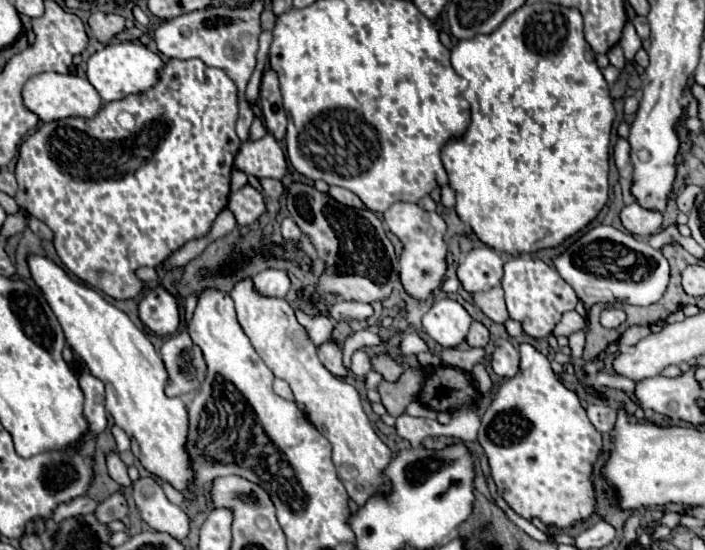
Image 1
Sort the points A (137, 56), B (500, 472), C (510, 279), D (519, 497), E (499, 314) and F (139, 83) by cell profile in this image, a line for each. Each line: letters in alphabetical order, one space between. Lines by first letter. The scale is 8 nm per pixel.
A F
B D
C
E

